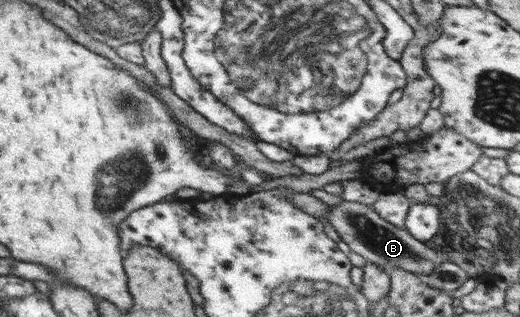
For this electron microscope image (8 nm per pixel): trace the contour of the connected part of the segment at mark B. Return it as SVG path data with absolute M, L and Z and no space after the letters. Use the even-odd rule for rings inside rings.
M342 200L340 204L330 207L327 220L332 227L331 232L341 237L341 240L345 241L354 253L358 253L370 263L382 267L381 269L388 275L391 275L394 269L404 269L409 273L426 277L430 276L440 263L450 262L446 249L438 252L428 248L425 242L412 237L406 229L396 227L382 219L371 205Z

